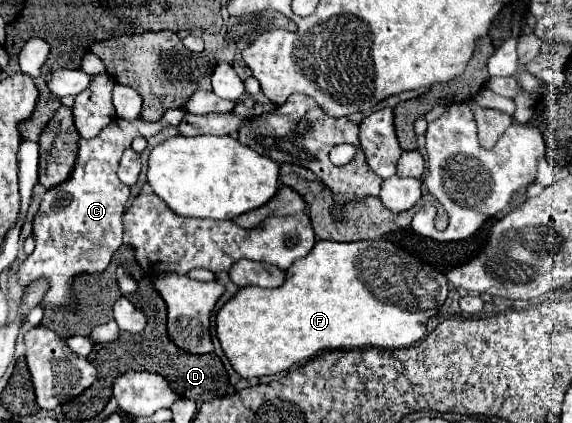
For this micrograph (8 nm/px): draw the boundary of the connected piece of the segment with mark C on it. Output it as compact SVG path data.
M185 109L167 111L161 121L145 123L141 119L129 123L125 119L115 119L107 125L97 137L81 139L79 141L79 157L71 177L49 189L41 201L39 213L33 219L33 233L35 233L35 251L27 257L27 261L19 267L19 279L25 287L35 277L47 277L51 287L43 299L43 307L63 307L75 305L71 297L71 279L77 273L95 273L103 271L113 253L121 247L123 237L123 211L129 199L129 187L123 185L117 177L119 159L125 149L131 147L133 137L141 135L149 139L151 135L159 133L163 125L177 125L181 121Z

